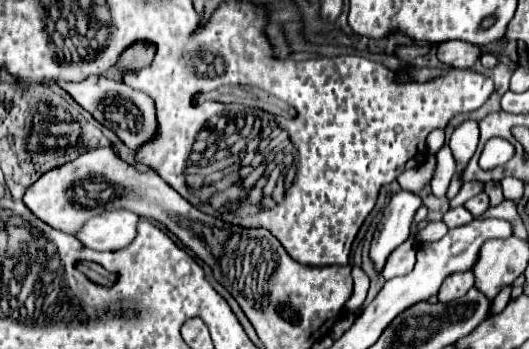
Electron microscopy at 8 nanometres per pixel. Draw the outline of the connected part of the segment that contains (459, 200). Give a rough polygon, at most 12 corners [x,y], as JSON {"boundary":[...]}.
{"boundary":[[467,181],[461,185],[451,207],[459,207],[483,191],[483,183]]}

